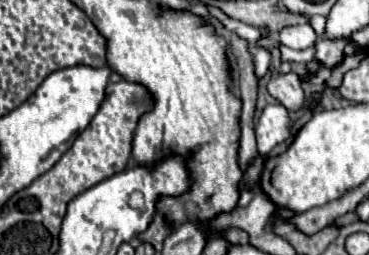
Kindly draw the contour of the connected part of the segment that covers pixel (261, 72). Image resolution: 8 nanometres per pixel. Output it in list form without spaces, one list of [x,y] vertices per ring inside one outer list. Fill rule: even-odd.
[[[259,48],[259,50],[257,50],[257,54],[255,54],[255,74],[257,74],[259,80],[261,80],[261,78],[265,76],[265,72],[269,70],[269,58],[271,58],[271,54],[269,54],[265,48]]]

